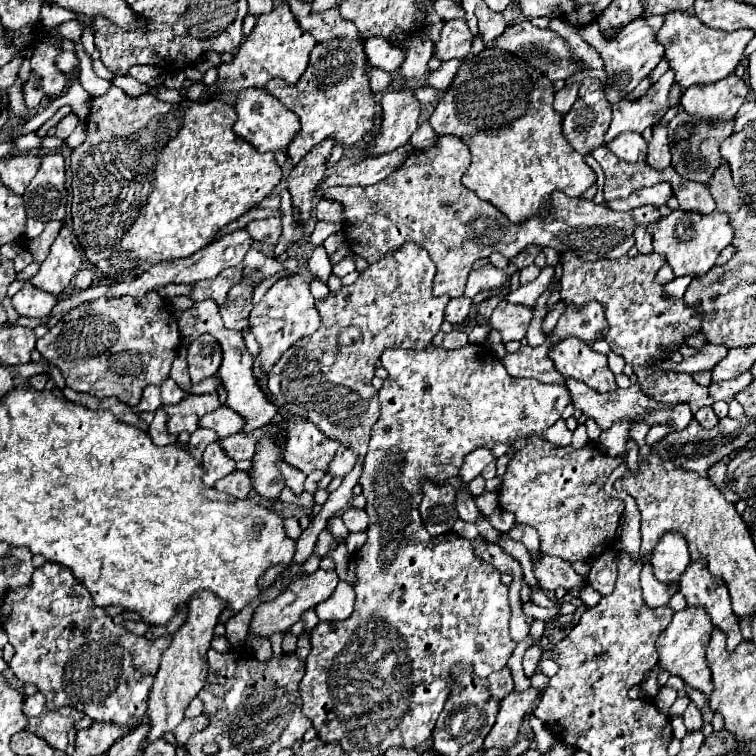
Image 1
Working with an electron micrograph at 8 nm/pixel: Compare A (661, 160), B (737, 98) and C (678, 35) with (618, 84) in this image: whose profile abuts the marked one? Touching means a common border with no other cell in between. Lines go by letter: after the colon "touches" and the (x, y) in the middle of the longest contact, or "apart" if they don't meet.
A: apart
B: apart
C: touches (657, 40)

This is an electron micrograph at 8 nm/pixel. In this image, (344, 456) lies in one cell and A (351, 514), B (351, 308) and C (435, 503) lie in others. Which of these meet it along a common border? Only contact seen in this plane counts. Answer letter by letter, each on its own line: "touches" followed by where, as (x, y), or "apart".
A: apart
B: touches (357, 456)
C: apart

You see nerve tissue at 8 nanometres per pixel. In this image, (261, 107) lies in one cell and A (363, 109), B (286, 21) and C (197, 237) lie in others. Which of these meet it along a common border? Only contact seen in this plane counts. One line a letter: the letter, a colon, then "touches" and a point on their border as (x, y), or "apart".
A: touches (289, 110)
B: touches (250, 87)
C: touches (247, 140)

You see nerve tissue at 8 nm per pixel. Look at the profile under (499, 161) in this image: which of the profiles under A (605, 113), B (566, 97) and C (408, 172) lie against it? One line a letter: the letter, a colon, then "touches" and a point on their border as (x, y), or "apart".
A: touches (567, 139)
B: touches (553, 104)
C: touches (491, 202)

